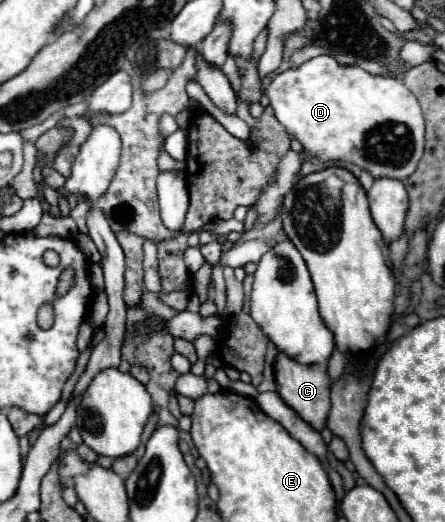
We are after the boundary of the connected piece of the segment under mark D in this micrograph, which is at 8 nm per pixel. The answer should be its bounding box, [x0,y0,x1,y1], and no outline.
[267,56,423,180]

